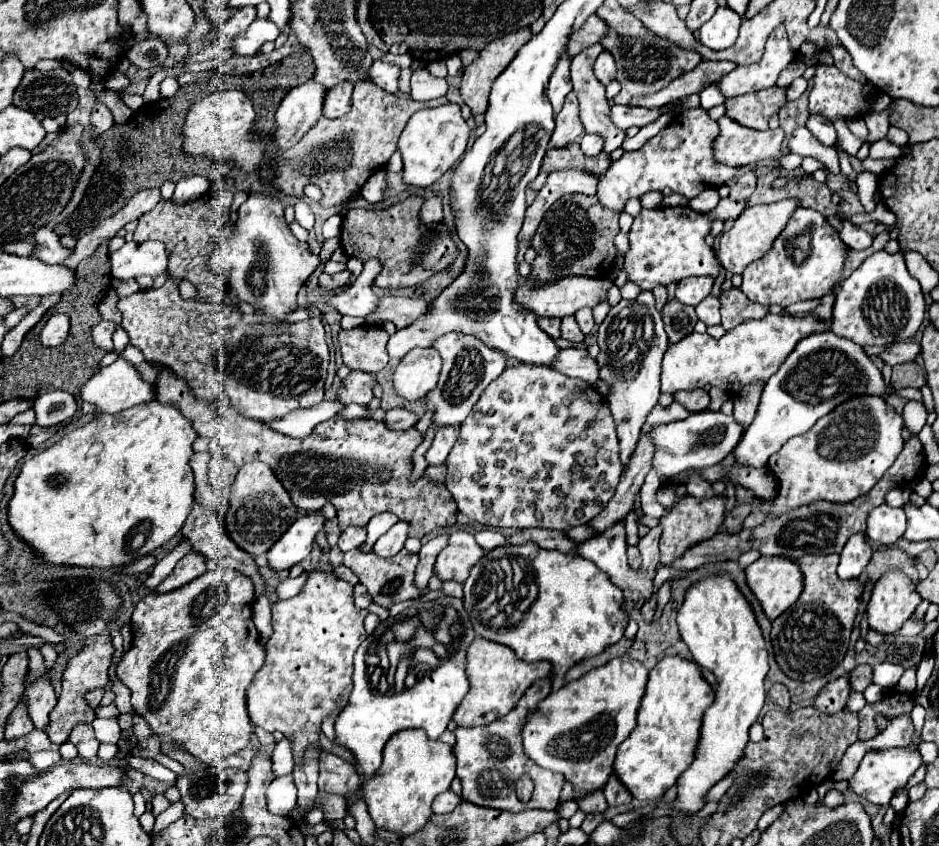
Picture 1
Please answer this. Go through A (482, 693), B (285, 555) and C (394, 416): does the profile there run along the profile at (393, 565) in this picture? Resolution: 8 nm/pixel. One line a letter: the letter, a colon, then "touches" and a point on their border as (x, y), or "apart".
A: apart
B: apart
C: apart

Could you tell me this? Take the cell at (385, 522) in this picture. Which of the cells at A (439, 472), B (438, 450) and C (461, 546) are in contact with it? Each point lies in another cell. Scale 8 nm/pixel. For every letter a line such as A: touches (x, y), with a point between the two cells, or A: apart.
A: apart
B: apart
C: apart

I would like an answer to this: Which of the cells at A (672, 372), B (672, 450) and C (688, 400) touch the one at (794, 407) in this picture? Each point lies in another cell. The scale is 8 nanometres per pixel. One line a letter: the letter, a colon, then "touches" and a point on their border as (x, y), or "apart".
A: touches (793, 350)
B: touches (739, 441)
C: apart

